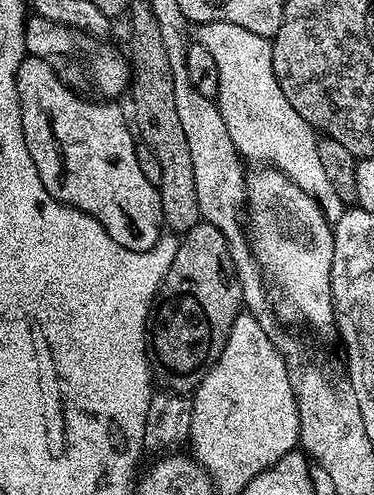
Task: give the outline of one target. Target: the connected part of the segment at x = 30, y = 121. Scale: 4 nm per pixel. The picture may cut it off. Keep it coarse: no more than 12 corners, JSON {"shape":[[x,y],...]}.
{"shape":[[24,55],[25,146],[55,200],[125,250],[164,231],[115,102]]}

